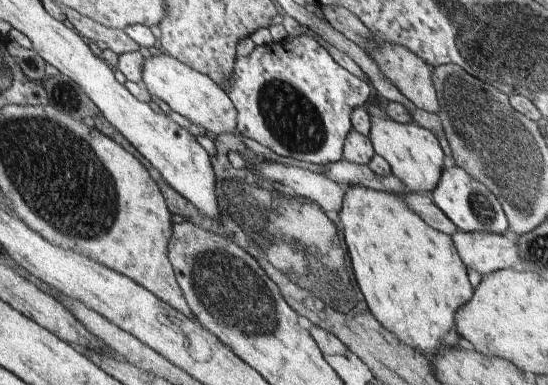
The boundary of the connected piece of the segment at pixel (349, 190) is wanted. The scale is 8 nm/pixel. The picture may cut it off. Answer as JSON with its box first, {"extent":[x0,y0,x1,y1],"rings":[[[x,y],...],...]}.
{"extent":[338,182,474,358],"rings":[[[357,182],[347,184],[343,189],[342,206],[338,214],[351,258],[350,268],[374,318],[403,343],[421,351],[427,358],[440,352],[441,348],[463,343],[454,324],[454,313],[471,299],[474,289],[452,237],[431,227],[397,194],[374,190]]]}

